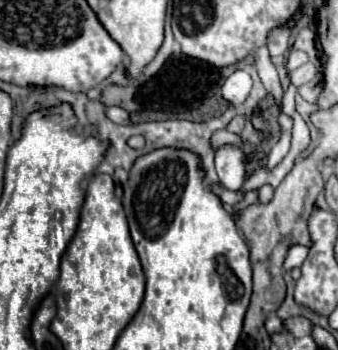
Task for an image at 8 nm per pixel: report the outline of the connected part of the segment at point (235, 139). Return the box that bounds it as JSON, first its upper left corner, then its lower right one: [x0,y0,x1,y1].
[212,130,242,148]

